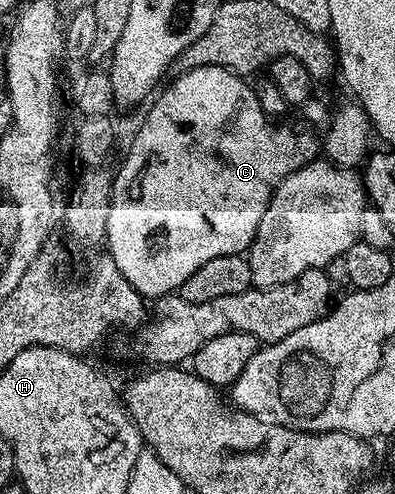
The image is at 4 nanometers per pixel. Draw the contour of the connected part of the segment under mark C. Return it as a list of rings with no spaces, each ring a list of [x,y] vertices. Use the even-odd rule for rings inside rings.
[[[204,65],[203,67],[193,67],[191,71],[183,71],[173,76],[175,79],[170,84],[167,82],[161,88],[162,96],[158,100],[155,98],[149,104],[150,112],[146,115],[146,120],[138,127],[138,132],[134,135],[134,140],[130,143],[130,148],[126,151],[126,156],[122,159],[122,164],[118,167],[118,175],[113,176],[114,188],[110,194],[110,208],[108,209],[108,229],[106,230],[105,246],[120,273],[124,273],[126,283],[132,285],[147,300],[157,301],[163,295],[177,292],[200,269],[200,265],[205,265],[208,261],[213,261],[215,257],[225,255],[241,255],[249,248],[250,242],[254,239],[256,229],[260,225],[260,217],[264,217],[264,209],[268,209],[268,201],[274,195],[274,190],[279,183],[284,182],[288,176],[296,169],[300,169],[304,164],[311,162],[316,153],[319,154],[323,146],[324,133],[331,124],[331,112],[326,112],[326,107],[317,101],[305,104],[306,119],[314,127],[266,127],[268,116],[260,105],[260,101],[254,95],[253,86],[243,76],[234,74],[227,67],[217,67],[216,65]]]

